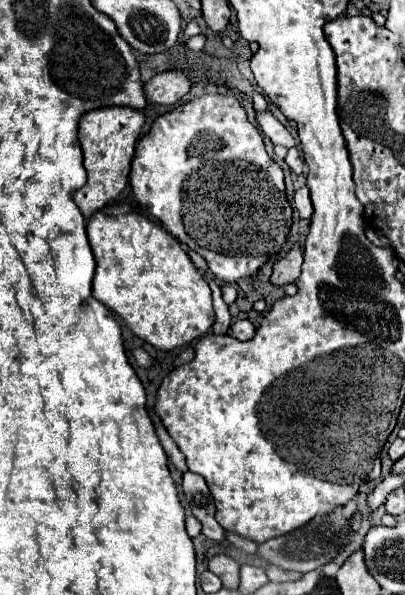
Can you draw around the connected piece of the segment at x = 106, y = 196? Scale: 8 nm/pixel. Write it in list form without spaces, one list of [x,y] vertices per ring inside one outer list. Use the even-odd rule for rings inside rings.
[[[120,106],[92,110],[82,116],[78,140],[84,152],[84,168],[88,172],[88,182],[74,194],[74,202],[86,220],[90,220],[90,216],[102,210],[106,204],[114,202],[126,188],[134,146],[140,138],[144,120],[146,118],[142,110],[120,108]]]

